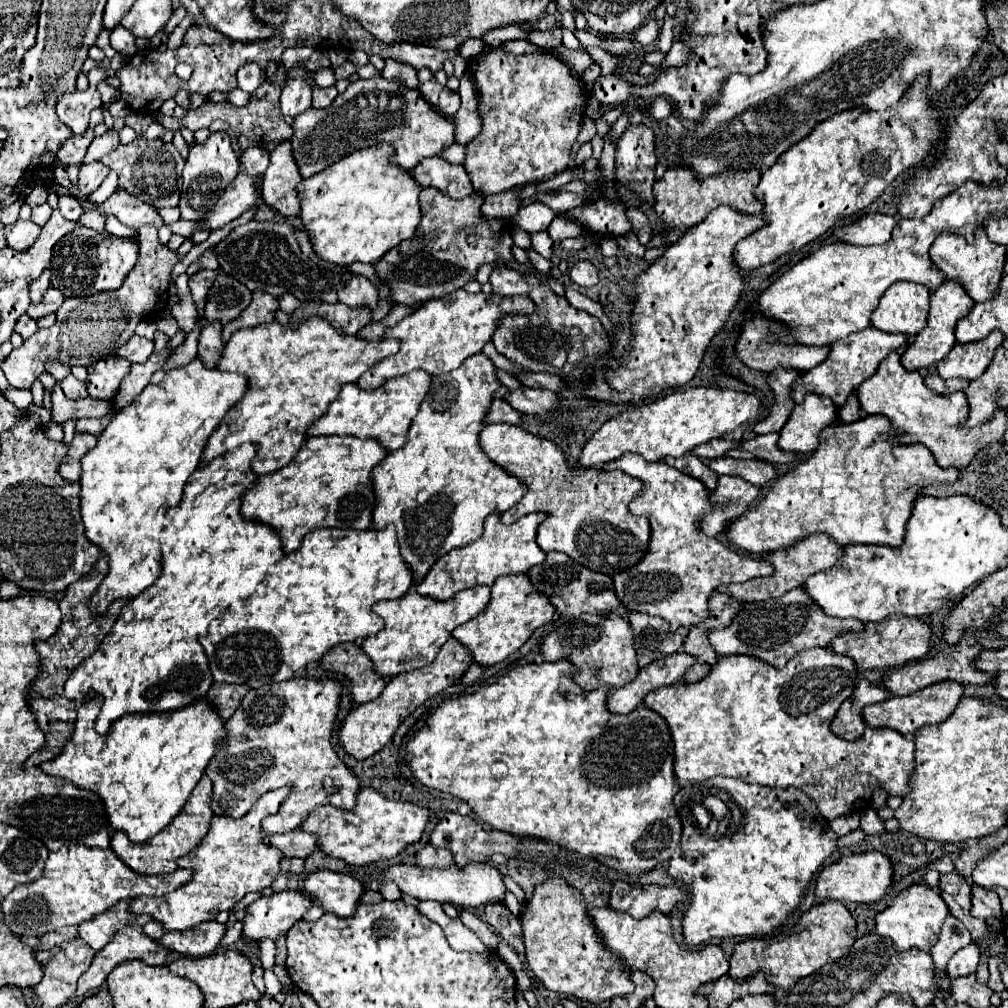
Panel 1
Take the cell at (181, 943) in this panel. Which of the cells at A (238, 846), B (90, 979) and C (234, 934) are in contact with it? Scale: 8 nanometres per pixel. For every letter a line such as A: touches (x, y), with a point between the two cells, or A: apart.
A: touches (189, 927)
B: touches (165, 946)
C: touches (222, 939)

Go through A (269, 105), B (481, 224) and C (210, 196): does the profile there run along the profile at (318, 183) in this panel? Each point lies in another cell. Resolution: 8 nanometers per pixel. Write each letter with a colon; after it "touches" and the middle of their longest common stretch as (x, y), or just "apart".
A: apart
B: touches (412, 235)
C: apart

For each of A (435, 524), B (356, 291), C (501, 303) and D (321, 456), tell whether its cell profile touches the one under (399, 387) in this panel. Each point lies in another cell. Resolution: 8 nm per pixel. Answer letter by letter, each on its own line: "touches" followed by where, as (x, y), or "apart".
A: touches (413, 418)
B: apart
C: touches (394, 377)
D: touches (351, 435)

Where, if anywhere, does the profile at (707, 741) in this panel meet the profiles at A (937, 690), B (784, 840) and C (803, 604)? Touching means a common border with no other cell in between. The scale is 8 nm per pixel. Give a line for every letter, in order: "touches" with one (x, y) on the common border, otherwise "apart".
A: touches (891, 729)
B: touches (764, 785)
C: touches (770, 663)

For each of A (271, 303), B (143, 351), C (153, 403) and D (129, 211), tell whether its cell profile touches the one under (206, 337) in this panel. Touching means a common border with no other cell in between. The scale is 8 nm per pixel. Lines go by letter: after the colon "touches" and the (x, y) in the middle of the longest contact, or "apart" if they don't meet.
A: touches (221, 333)
B: apart
C: touches (205, 364)
D: apart

